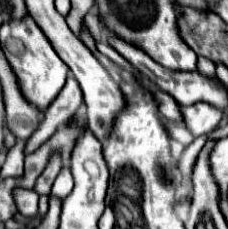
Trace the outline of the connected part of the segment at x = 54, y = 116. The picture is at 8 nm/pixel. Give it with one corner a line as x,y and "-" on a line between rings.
70,74
66,80
66,86
62,88
62,92
56,96
56,100
46,108
44,112
44,120
40,124
40,128
36,130
34,136
30,136
30,140
26,142
24,154
36,152
36,148
40,148
40,144
44,144
46,140
52,138
52,134
76,112
76,108
82,104
82,92
80,86
76,84
76,78

